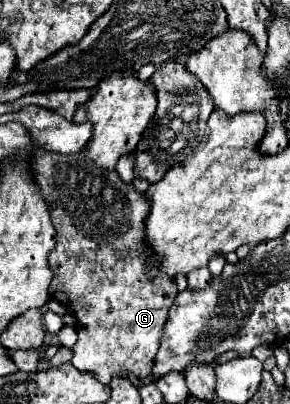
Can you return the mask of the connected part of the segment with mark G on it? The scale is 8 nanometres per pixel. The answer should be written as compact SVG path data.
M37 146L33 152L33 170L41 194L49 202L53 212L53 226L57 230L59 244L49 254L49 266L53 270L53 280L49 296L63 306L67 306L77 318L79 340L73 346L71 364L79 370L93 372L103 384L109 384L113 376L135 374L147 378L153 368L153 360L159 348L161 332L165 330L165 320L169 308L177 296L177 286L165 276L157 280L147 280L145 276L145 234L143 222L149 212L149 200L145 194L133 190L133 184L125 184L115 170L103 170L77 154L55 154Z

